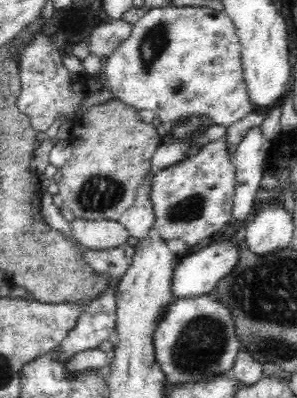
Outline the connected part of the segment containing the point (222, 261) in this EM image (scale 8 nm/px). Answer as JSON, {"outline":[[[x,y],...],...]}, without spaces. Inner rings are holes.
{"outline":[[[237,241],[209,243],[197,253],[184,255],[174,271],[171,283],[172,299],[190,298],[215,292],[216,285],[231,273],[239,263],[240,249]]]}

